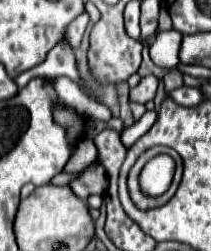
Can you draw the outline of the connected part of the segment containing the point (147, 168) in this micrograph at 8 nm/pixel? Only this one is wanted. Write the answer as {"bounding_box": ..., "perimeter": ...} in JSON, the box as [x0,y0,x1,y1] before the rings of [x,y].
{"bounding_box":[139,154,175,196],"perimeter":[[[160,154],[151,159],[142,169],[139,182],[143,193],[159,196],[165,193],[173,181],[175,161],[167,154]]]}

